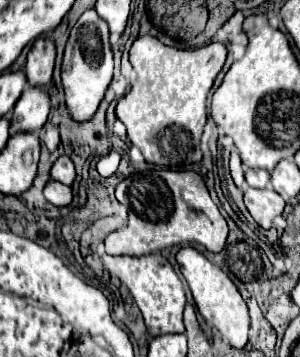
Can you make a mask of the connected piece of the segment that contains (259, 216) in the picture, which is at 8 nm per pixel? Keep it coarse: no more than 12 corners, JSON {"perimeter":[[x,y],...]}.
{"perimeter":[[248,188],[246,208],[266,230],[282,214],[284,200],[272,192]]}

